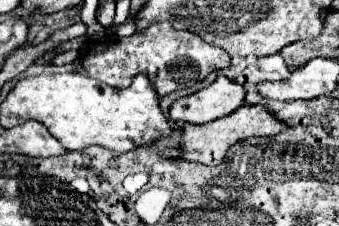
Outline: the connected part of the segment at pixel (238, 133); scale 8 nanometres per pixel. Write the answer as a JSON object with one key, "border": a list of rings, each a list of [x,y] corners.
{"border":[[[263,103],[241,105],[237,111],[233,111],[233,115],[227,115],[225,119],[215,119],[213,123],[205,123],[205,125],[185,125],[183,141],[181,141],[181,151],[183,151],[181,159],[197,161],[197,163],[213,167],[223,161],[229,147],[235,145],[237,141],[243,141],[249,137],[273,137],[285,129],[287,129],[287,125],[283,121],[279,121],[267,105],[263,105]]]}

